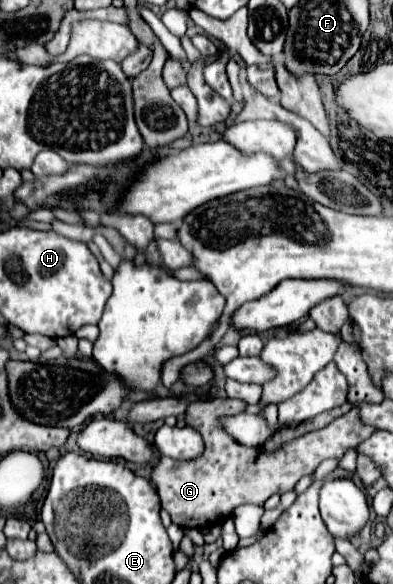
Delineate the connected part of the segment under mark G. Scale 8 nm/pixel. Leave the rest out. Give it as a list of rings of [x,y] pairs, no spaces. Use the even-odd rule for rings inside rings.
[[[213,399],[213,401],[195,401],[189,403],[187,407],[187,417],[185,421],[201,433],[201,437],[205,439],[205,451],[199,459],[193,461],[175,461],[175,459],[159,459],[159,463],[153,465],[151,469],[151,483],[155,485],[159,499],[161,499],[161,507],[171,515],[171,521],[183,529],[189,527],[207,527],[207,525],[215,525],[219,521],[223,521],[225,517],[231,515],[231,511],[243,503],[253,503],[253,505],[263,505],[271,495],[275,493],[285,493],[291,491],[295,487],[295,483],[305,477],[311,475],[321,461],[325,459],[343,459],[343,455],[349,449],[355,449],[363,439],[367,439],[367,435],[371,435],[375,429],[373,427],[363,427],[363,423],[359,423],[357,411],[349,411],[345,415],[341,415],[339,419],[335,419],[333,423],[329,423],[327,427],[319,429],[319,431],[311,431],[287,445],[283,445],[279,451],[275,453],[265,453],[263,449],[249,449],[237,441],[233,441],[225,429],[219,423],[221,415],[237,415],[245,409],[245,403],[239,399]]]

